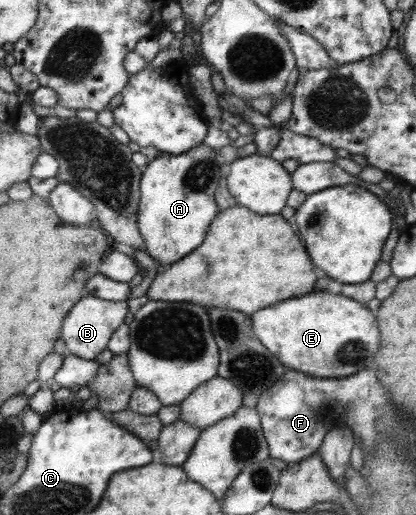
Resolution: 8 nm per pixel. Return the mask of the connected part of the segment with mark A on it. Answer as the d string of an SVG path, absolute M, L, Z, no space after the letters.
M202 144L185 154L173 155L162 152L148 163L145 173L142 174L142 201L137 219L138 229L145 239L143 251L158 261L161 268L181 261L182 257L190 255L196 247L204 242L213 220L221 211L217 204L216 191L220 187L223 173L221 157L216 150L218 149L212 149Z

